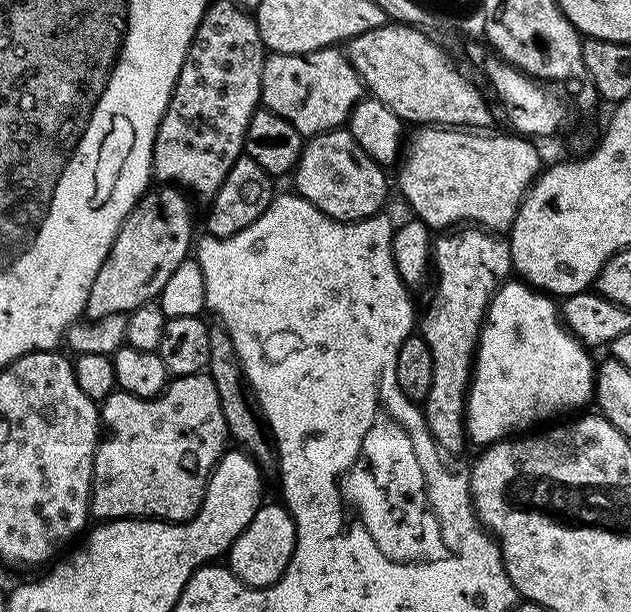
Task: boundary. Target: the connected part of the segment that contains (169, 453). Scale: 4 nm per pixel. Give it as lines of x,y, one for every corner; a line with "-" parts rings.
202,373
174,378
153,399
140,399
117,389
103,400
99,410
104,435
93,462
90,516
97,521
160,519
186,523
192,519
229,439
212,377

